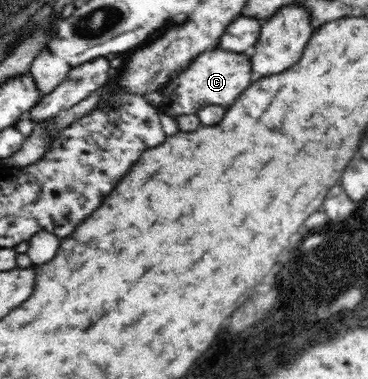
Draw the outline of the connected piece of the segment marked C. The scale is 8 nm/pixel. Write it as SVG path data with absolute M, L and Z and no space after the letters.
M209 50L197 55L187 69L177 74L161 90L159 111L173 118L185 114L195 114L205 105L233 105L233 101L251 85L251 60L249 53L237 53L221 50Z

